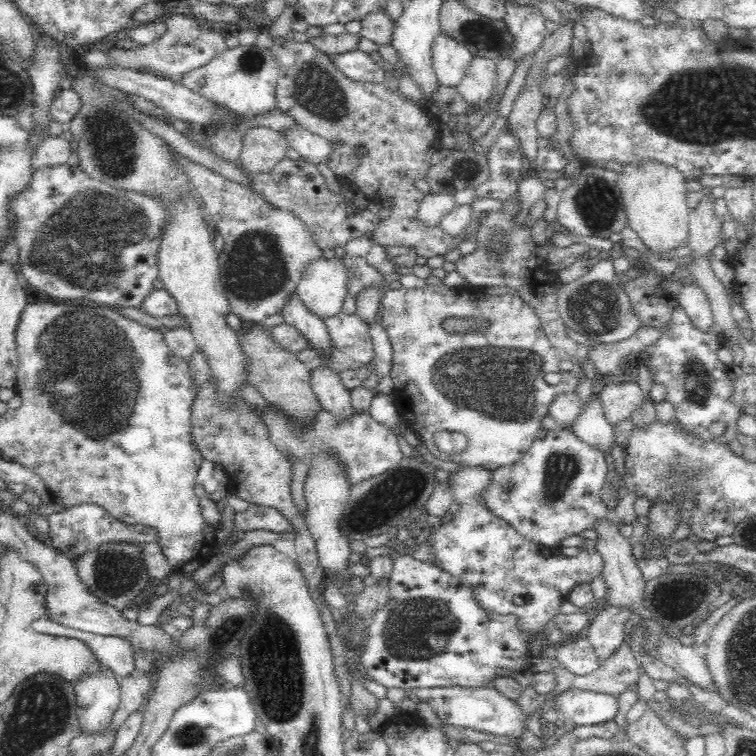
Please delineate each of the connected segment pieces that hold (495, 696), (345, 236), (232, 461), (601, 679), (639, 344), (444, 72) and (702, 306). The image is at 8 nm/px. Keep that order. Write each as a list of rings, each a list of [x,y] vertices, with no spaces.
[[[418,686],[418,688],[410,688],[408,696],[417,699],[418,702],[426,702],[437,716],[448,724],[462,725],[488,734],[520,737],[521,728],[526,722],[526,718],[522,716],[521,711],[511,698],[501,694],[494,687],[466,689],[462,687]]]
[[[241,155],[230,163],[236,166],[238,172],[246,178],[246,182],[248,182],[246,188],[258,195],[264,203],[268,203],[276,210],[288,211],[296,219],[301,220],[304,230],[321,250],[326,250],[326,248],[344,249],[349,242],[359,238],[366,238],[373,242],[378,224],[386,219],[384,216],[380,216],[380,212],[375,214],[367,208],[357,207],[354,201],[345,194],[330,191],[326,187],[322,172],[316,165],[310,164],[303,157],[299,157],[297,160],[284,157],[270,170],[260,172],[248,170],[247,164],[242,162]]]
[[[211,380],[204,383],[196,393],[191,406],[191,436],[200,454],[206,460],[218,462],[230,477],[231,494],[237,495],[249,502],[260,506],[271,506],[278,509],[293,525],[295,530],[295,551],[298,555],[298,567],[307,585],[317,589],[326,579],[324,570],[319,565],[317,545],[314,537],[308,532],[305,515],[296,510],[291,499],[291,468],[293,462],[272,443],[268,424],[264,417],[246,407],[241,409],[224,409],[216,401],[216,393]]]
[[[625,642],[612,658],[594,672],[576,676],[561,695],[570,691],[590,691],[617,698],[628,687],[636,684],[640,675],[638,667],[634,653]]]
[[[641,326],[639,330],[627,340],[615,343],[599,343],[595,347],[588,348],[588,361],[592,372],[601,375],[614,374],[621,368],[623,357],[633,357],[643,350],[644,347],[656,342],[662,337],[663,329]]]
[[[440,30],[432,40],[431,51],[440,84],[456,87],[472,62],[472,53],[443,30]]]
[[[695,281],[691,284],[681,284],[677,300],[692,318],[692,323],[696,323],[696,327],[708,329],[713,324],[710,302],[704,290]]]

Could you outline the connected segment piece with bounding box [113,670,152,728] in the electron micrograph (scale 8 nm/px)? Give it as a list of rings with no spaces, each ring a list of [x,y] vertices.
[[[138,670],[134,671],[128,678],[119,679],[121,690],[120,704],[115,712],[113,728],[124,722],[133,712],[139,711],[139,706],[146,704],[148,690],[152,680]]]

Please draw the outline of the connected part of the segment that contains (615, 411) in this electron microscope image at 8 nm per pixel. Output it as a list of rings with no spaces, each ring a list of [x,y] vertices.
[[[626,380],[626,382],[612,382],[603,386],[599,392],[602,399],[606,418],[614,426],[621,420],[630,416],[630,412],[640,404],[642,390],[638,380]]]

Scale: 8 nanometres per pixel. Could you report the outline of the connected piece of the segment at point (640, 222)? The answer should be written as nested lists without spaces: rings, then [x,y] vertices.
[[[640,158],[624,162],[616,174],[617,185],[625,204],[629,226],[652,252],[670,251],[685,245],[688,236],[690,209],[686,205],[686,184],[677,166],[664,164],[659,158]]]

